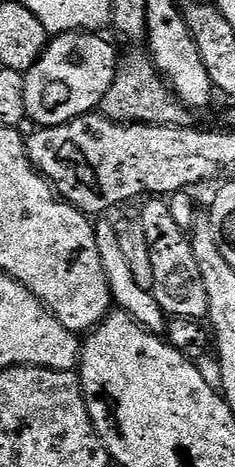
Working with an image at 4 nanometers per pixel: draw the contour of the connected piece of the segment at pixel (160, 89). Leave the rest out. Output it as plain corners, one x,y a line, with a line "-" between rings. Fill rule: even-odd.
147,57
132,58
116,71
116,79
108,85
99,109
107,118
116,122
147,122
162,126
183,127
190,113
189,107
175,97
165,79
-
145,58
145,59
144,59

